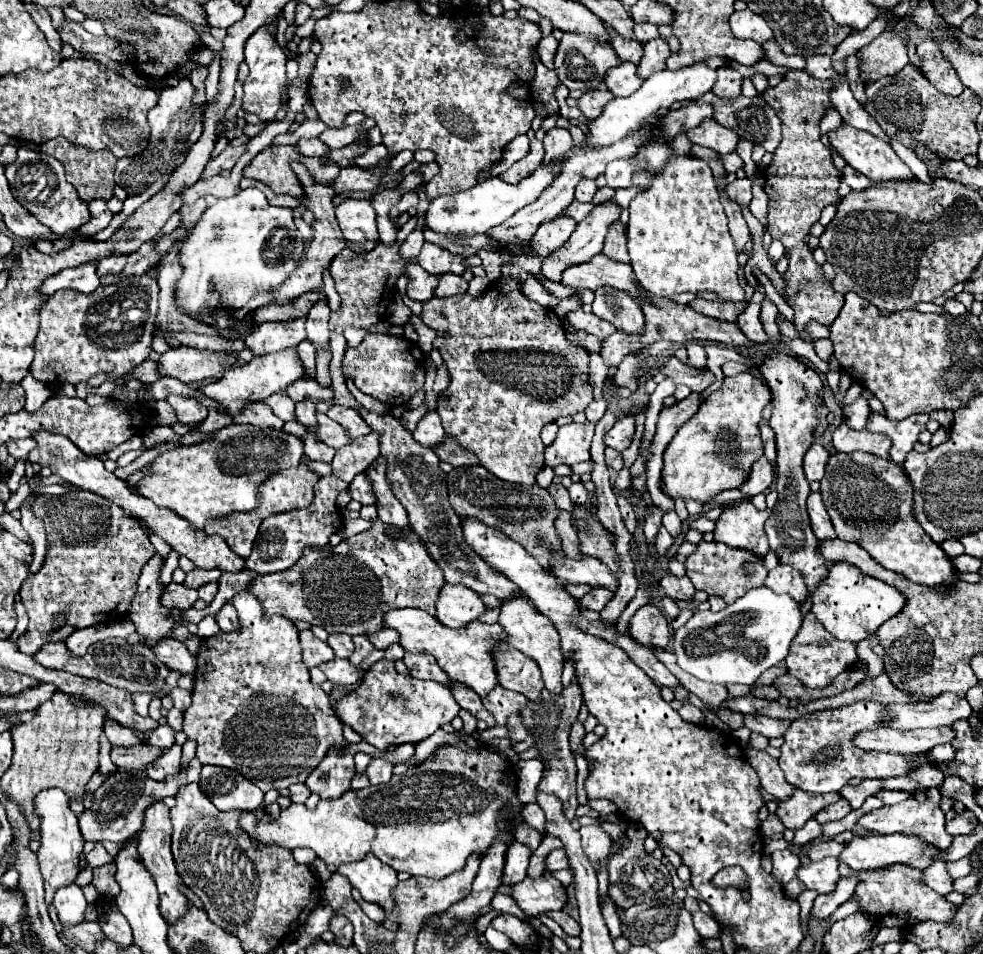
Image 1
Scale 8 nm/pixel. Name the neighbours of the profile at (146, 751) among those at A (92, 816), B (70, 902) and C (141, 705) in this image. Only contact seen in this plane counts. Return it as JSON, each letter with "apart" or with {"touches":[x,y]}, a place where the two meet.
{"A":{"touches":[131,769]},"B":"apart","C":"apart"}

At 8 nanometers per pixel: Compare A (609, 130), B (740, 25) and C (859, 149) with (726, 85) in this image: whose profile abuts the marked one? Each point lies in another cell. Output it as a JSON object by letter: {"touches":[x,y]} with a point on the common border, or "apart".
{"A":{"touches":[715,81]},"B":"apart","C":"apart"}

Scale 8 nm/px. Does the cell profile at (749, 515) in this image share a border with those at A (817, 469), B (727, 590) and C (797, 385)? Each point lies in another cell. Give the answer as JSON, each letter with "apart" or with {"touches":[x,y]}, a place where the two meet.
{"A":"apart","B":{"touches":[739,548]},"C":{"touches":[765,531]}}

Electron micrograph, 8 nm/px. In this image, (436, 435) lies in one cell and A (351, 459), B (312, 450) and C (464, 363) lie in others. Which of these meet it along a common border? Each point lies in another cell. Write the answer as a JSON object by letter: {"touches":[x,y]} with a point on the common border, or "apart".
{"A":"apart","B":"apart","C":{"touches":[440,421]}}

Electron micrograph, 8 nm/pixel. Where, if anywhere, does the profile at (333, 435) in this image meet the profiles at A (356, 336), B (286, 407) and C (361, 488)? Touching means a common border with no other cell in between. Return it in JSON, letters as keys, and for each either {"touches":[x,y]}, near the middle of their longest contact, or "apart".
{"A":"apart","B":"apart","C":"apart"}

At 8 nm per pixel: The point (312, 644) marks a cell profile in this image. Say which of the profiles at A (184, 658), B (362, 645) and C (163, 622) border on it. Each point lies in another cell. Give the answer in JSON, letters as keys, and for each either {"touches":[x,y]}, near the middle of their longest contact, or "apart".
{"A":"apart","B":"apart","C":"apart"}

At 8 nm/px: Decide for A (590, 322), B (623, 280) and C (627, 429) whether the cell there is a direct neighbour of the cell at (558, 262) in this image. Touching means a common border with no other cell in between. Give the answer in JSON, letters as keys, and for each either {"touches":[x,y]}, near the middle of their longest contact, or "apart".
{"A":"apart","B":{"touches":[578,264]},"C":"apart"}

